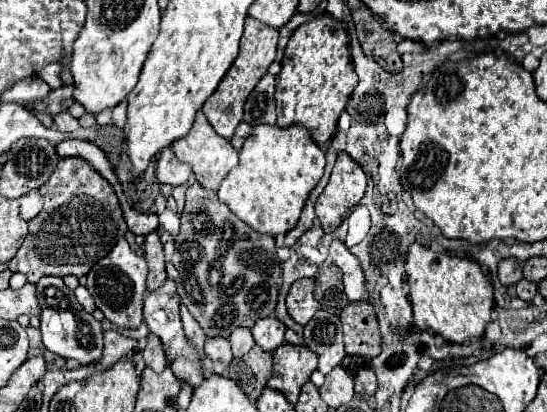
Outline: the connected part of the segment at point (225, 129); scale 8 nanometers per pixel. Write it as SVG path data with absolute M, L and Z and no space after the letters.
M248 16L246 24L244 24L244 34L242 34L242 40L240 40L238 58L234 60L234 64L230 66L230 70L226 72L226 76L222 78L222 82L218 84L214 94L204 102L204 108L202 108L206 118L208 118L208 122L212 124L212 128L220 136L232 138L236 126L242 122L244 102L246 102L248 94L254 90L254 86L258 84L258 80L268 72L268 66L274 62L276 46L278 46L278 30L258 22L252 16Z

